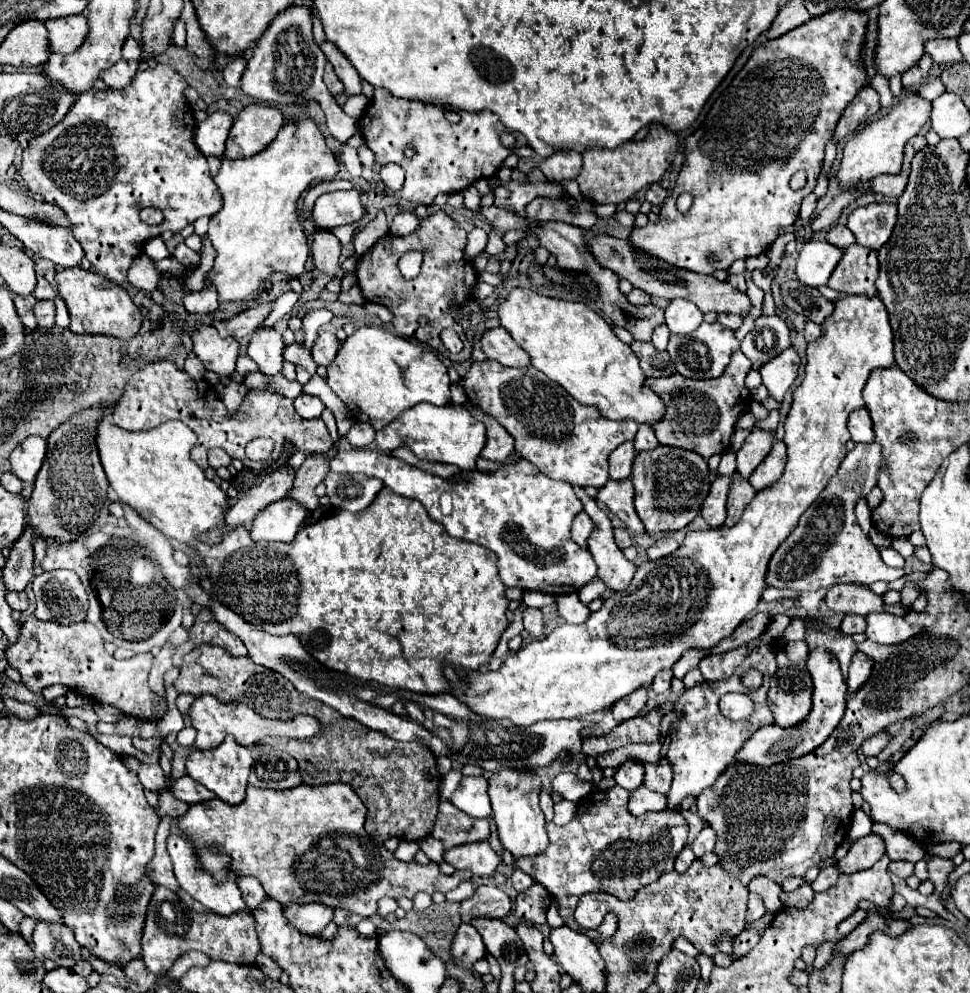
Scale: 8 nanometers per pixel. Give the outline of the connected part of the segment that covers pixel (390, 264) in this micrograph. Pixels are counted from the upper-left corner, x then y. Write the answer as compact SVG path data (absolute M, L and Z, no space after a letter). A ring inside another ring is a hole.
M439 211L435 215L425 217L421 221L421 227L411 235L381 237L365 255L359 257L357 271L355 271L363 297L367 301L373 301L373 303L379 303L379 305L385 305L387 309L391 309L391 313L393 313L391 325L395 327L397 335L413 337L421 343L427 343L455 363L471 359L469 339L461 337L465 347L461 353L453 355L441 343L439 333L445 327L455 325L455 321L451 319L451 309L473 299L473 287L477 285L477 271L465 257L465 243L467 243L467 233L461 227L457 227L457 223L447 213ZM407 251L423 253L421 273L411 281L407 281L397 267L399 257ZM419 317L427 319L425 327L419 325Z

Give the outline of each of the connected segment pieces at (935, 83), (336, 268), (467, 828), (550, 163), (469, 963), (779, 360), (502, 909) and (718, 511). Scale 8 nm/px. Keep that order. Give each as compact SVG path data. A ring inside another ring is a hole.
M929 77L929 79L919 87L919 95L925 97L925 99L929 99L929 101L937 99L943 91L945 91L945 85L943 85L943 81L941 81L939 77Z
M315 231L311 255L313 255L313 265L319 271L329 273L331 277L337 277L337 279L341 279L345 275L345 271L339 265L341 245L339 245L337 237L333 237L329 231Z
M449 801L439 803L439 813L431 835L443 841L445 849L473 843L473 841L487 841L489 833L491 831L487 819L473 819L467 813L459 811Z
M557 151L541 163L541 171L549 181L571 181L581 171L581 155L575 151Z
M461 923L453 939L453 955L457 963L465 969L471 969L475 961L485 957L485 945L479 931L471 923Z
M791 345L787 351L765 363L759 373L763 377L763 385L769 389L769 395L777 401L783 401L787 389L793 385L797 371L801 365L801 357L797 349Z
M481 885L473 893L473 897L461 901L461 919L471 921L475 917L489 917L489 919L503 919L513 907L511 897L501 891L499 887Z
M717 477L711 483L709 495L701 507L701 515L709 527L721 527L725 523L725 519L727 519L725 503L727 503L729 487L731 487L731 477Z

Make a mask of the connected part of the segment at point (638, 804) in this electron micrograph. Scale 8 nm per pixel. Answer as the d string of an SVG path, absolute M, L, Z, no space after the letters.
M639 787L637 791L631 793L629 799L629 811L633 815L643 815L647 811L661 811L667 805L667 795L663 793L653 793L647 787Z

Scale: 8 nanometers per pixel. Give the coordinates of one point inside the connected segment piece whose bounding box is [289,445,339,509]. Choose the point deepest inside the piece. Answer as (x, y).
(313, 471)

